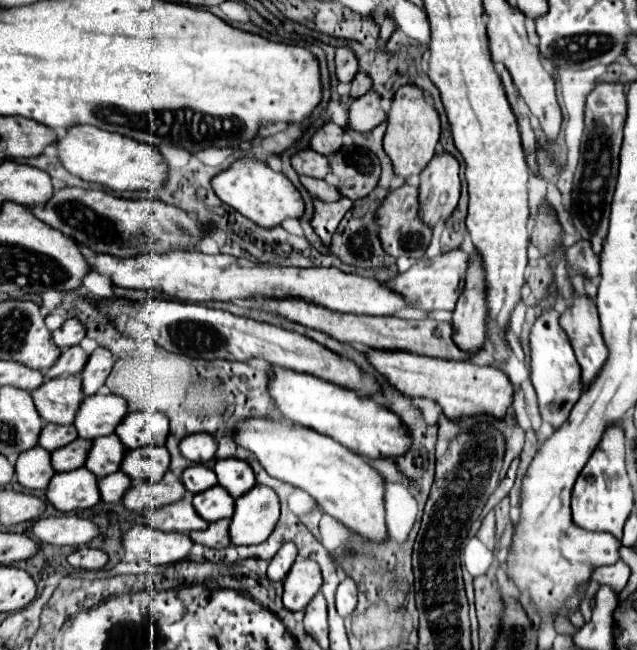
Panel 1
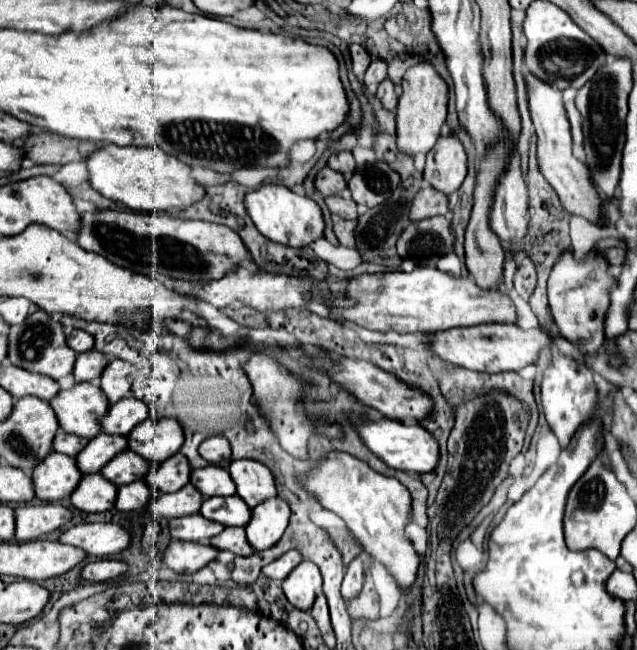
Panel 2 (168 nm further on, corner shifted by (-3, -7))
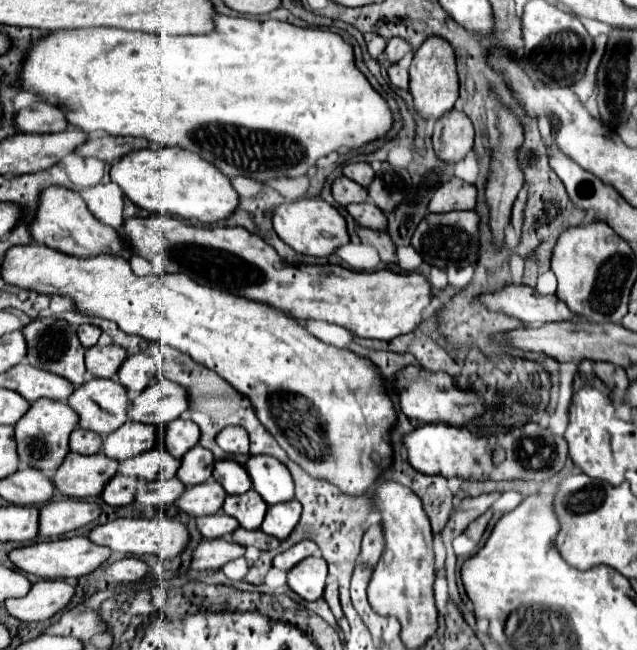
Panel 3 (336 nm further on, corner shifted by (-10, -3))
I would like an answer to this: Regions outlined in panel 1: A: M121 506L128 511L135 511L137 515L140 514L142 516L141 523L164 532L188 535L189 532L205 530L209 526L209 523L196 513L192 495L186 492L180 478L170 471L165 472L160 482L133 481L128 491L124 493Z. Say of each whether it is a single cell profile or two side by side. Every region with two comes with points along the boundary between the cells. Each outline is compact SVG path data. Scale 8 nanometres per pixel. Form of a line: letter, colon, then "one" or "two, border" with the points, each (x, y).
A: two, border (186, 492), (176, 501), (155, 508), (147, 508), (140, 514)

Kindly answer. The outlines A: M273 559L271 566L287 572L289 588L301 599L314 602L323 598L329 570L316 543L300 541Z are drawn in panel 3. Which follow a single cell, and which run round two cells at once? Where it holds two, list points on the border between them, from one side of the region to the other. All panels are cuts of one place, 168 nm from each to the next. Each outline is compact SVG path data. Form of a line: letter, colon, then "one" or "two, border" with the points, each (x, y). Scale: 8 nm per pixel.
A: two, border (317, 553), (300, 560), (286, 571)

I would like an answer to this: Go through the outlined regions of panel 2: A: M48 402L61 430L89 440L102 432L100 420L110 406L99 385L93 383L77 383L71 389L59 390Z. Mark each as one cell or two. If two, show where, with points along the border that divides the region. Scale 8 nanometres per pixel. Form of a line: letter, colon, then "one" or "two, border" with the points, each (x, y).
A: one

